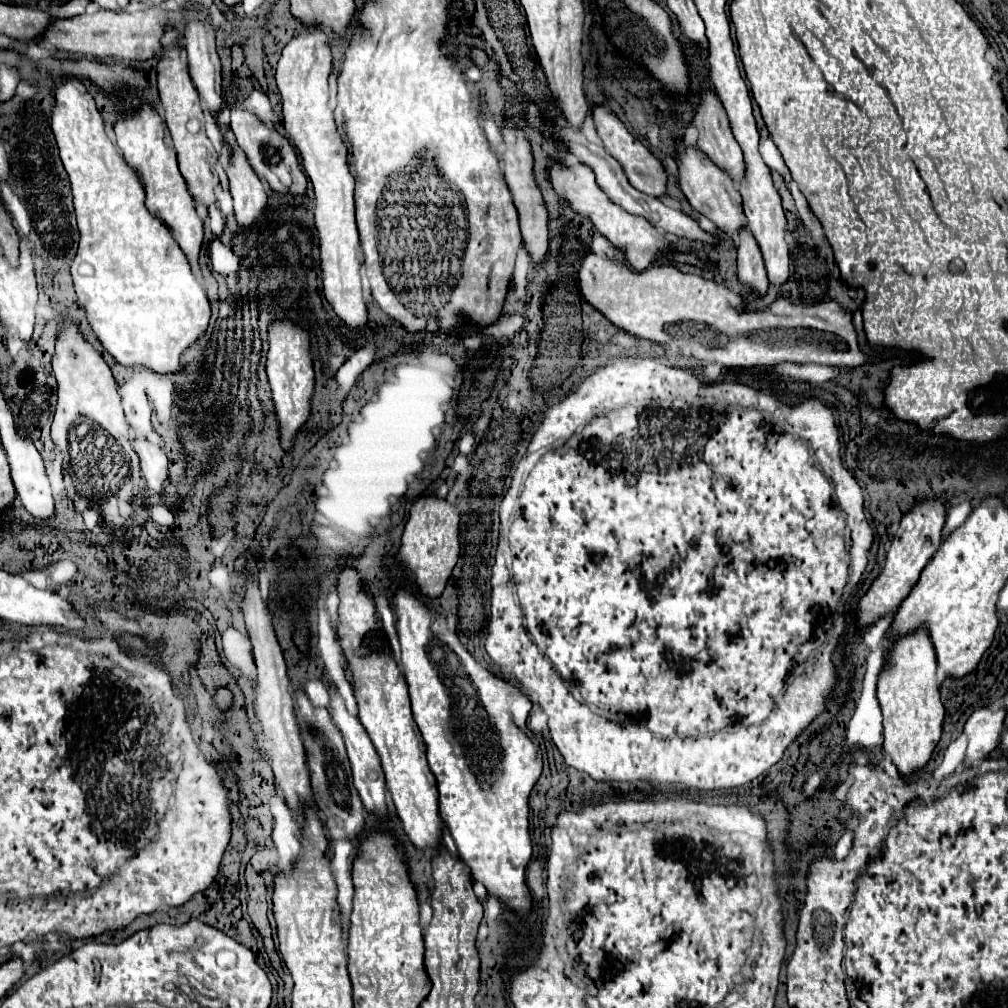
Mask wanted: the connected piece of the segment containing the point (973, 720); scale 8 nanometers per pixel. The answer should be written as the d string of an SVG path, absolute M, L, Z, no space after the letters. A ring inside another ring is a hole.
M1002 706L978 708L964 726L964 732L970 738L964 766L978 766L986 756L990 756L1004 734L1006 710Z

